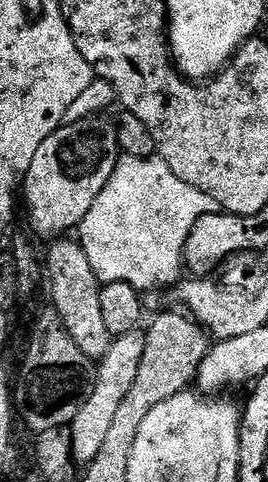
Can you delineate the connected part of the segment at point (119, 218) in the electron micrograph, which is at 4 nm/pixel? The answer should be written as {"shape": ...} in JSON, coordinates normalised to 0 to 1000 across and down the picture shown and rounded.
{"shape":[[[455,320],[418,369],[403,369],[403,386],[373,394],[343,436],[328,436],[302,461],[299,504],[369,585],[478,585],[478,593],[552,610],[567,598],[631,600],[653,587],[649,531],[675,533],[690,525],[701,485],[724,463],[806,438],[817,438],[806,411],[776,411],[761,394],[731,394],[731,386],[672,378],[672,369],[657,369],[657,361],[642,361],[634,346],[586,322],[507,328]]]}

